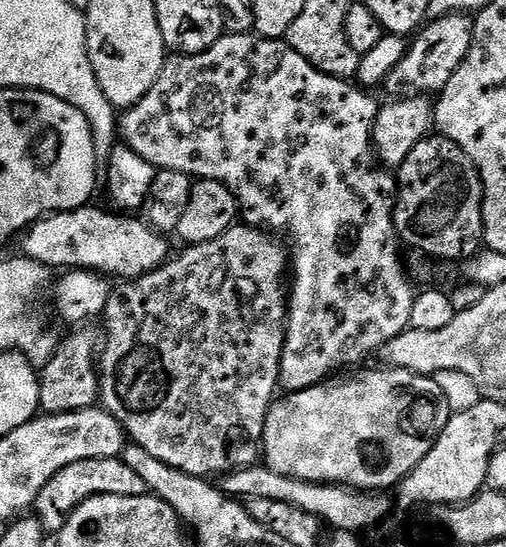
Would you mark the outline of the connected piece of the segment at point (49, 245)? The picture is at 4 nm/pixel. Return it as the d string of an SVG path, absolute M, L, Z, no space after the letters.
M90 203L62 213L51 213L48 217L29 226L20 238L20 252L24 256L43 263L51 271L92 271L102 275L108 275L116 279L136 279L155 271L164 265L171 256L171 250L167 242L166 234L156 233L144 220L137 215L118 215L116 212L104 213L96 209L96 204Z

